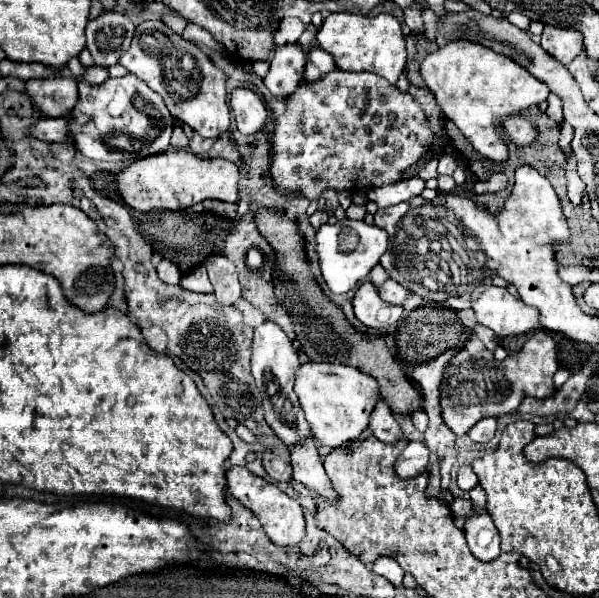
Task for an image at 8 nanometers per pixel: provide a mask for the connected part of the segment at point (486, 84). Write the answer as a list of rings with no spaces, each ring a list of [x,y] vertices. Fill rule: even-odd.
[[[452,41],[430,53],[420,63],[420,75],[444,115],[464,133],[478,153],[496,163],[508,157],[508,147],[496,133],[498,121],[546,101],[550,93],[542,81],[534,81],[534,77],[512,59],[470,41]]]

